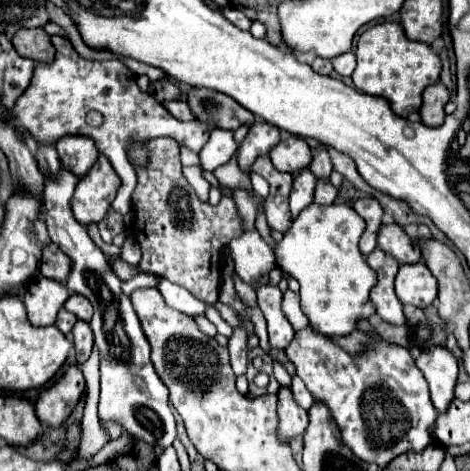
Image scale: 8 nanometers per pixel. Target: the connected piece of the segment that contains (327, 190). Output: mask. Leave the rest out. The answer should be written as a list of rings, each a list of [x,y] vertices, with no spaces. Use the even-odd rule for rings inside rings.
[[[317,181],[317,187],[315,187],[315,193],[313,193],[313,201],[315,203],[321,203],[321,205],[329,205],[329,203],[335,203],[337,199],[337,189],[331,185],[331,181]]]

